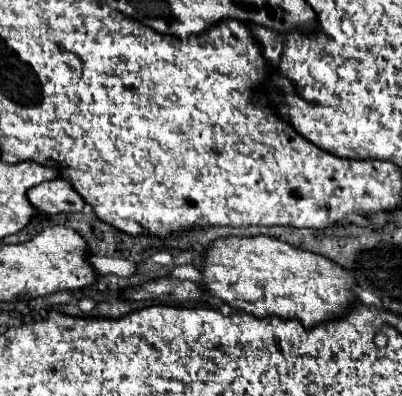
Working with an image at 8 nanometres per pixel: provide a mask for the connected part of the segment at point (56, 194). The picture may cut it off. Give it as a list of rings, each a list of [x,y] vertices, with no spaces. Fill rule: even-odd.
[[[65,179],[45,181],[29,189],[29,201],[39,213],[77,213],[85,207],[83,197]]]

